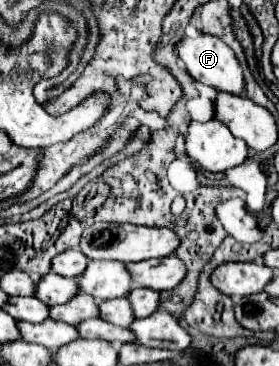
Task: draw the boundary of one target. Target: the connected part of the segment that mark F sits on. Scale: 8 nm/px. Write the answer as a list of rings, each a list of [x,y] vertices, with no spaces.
[[[201,35],[197,39],[185,37],[177,43],[177,55],[181,57],[181,61],[185,63],[189,75],[195,81],[199,81],[207,87],[213,87],[217,91],[231,93],[231,95],[243,95],[245,93],[245,79],[243,79],[241,63],[235,57],[233,49],[229,49],[221,39],[217,39],[213,35]]]

